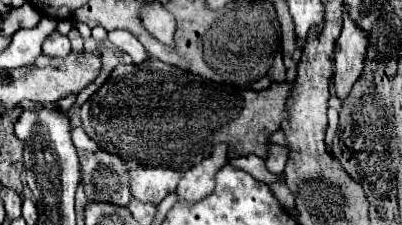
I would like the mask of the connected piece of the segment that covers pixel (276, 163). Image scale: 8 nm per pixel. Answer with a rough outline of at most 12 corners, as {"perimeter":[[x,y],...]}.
{"perimeter":[[268,146],[266,166],[274,174],[282,174],[286,148]]}

